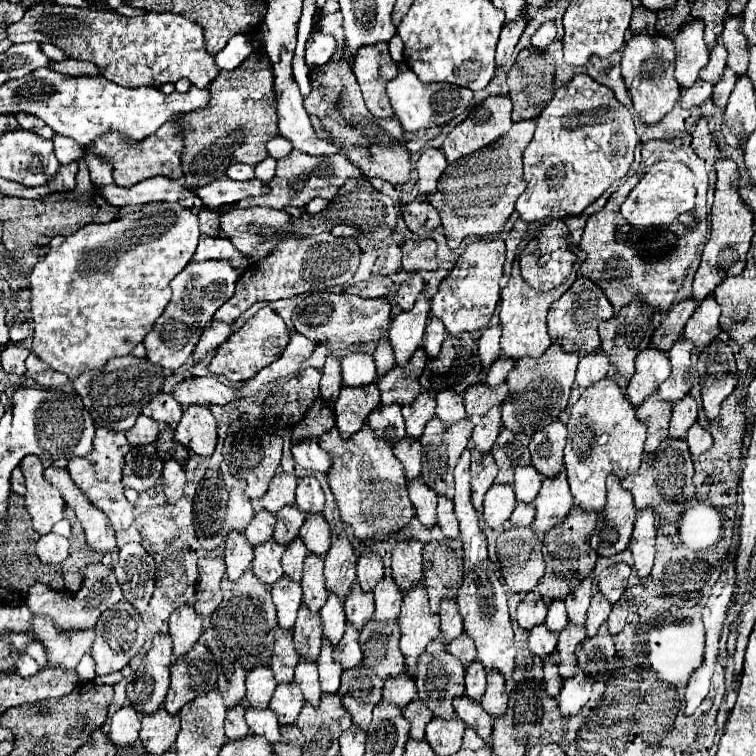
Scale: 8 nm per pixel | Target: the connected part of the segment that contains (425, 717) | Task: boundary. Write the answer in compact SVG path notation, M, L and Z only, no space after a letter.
M413 699L407 707L403 707L403 717L411 723L411 737L413 739L423 739L425 727L433 719L431 711L423 705L421 699Z

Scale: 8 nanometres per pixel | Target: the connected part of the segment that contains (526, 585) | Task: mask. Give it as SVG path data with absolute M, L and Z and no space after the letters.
M531 527L503 531L497 539L501 575L513 593L529 593L543 577L541 539Z

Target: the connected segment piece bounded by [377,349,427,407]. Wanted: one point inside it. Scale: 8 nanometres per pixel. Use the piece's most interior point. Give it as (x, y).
(401, 385)

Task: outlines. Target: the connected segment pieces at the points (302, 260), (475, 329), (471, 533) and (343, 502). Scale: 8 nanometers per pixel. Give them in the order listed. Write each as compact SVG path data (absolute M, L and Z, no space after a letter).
M321 233L317 237L303 237L303 239L285 239L277 245L275 253L265 257L263 261L253 263L249 269L243 271L239 283L235 287L233 297L215 311L211 321L223 321L233 325L253 303L271 303L279 299L289 299L309 291L321 291L335 285L345 285L359 267L359 245L355 239L347 237L333 237L331 233Z
M481 239L469 243L465 253L457 259L453 271L441 281L437 293L431 299L431 317L441 319L449 335L461 333L479 333L483 331L499 301L501 277L503 277L503 261L505 261L505 243L501 239Z
M463 451L457 467L455 467L455 517L459 521L461 529L461 541L463 541L463 567L465 577L463 585L457 595L457 607L459 615L463 617L463 631L475 641L477 647L477 659L483 663L487 671L499 671L505 679L513 677L515 673L515 645L513 645L513 629L511 619L507 611L507 593L503 591L499 579L495 577L493 565L487 557L487 541L483 531L477 523L477 511L471 507L469 501L469 451Z
M367 425L347 441L341 439L337 429L331 429L319 439L319 445L333 457L333 467L327 479L341 513L341 521L353 529L357 541L387 541L415 517L399 459L395 459L391 447L383 439L377 439Z

